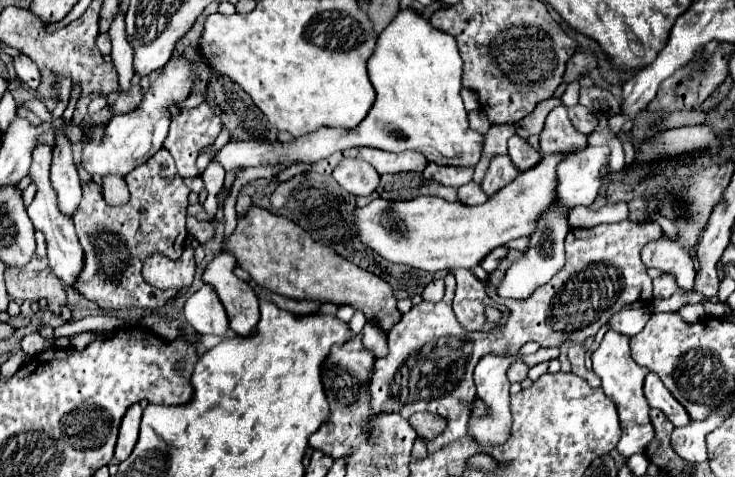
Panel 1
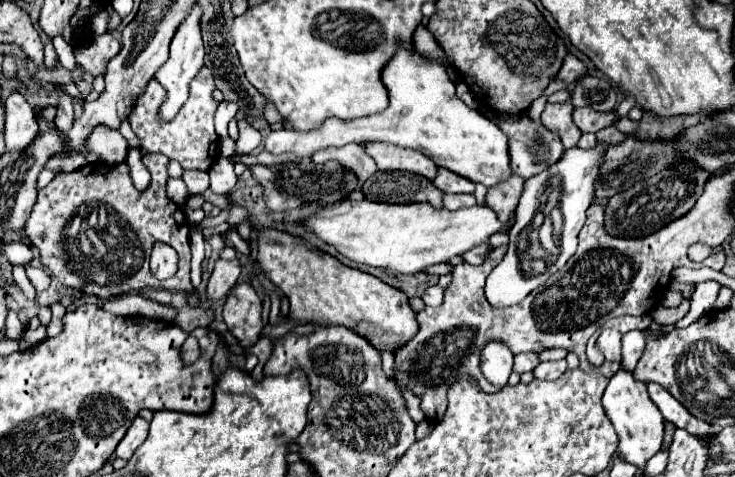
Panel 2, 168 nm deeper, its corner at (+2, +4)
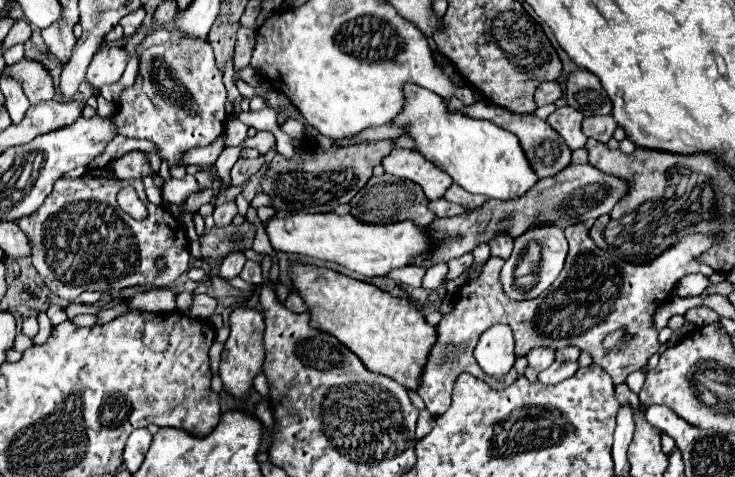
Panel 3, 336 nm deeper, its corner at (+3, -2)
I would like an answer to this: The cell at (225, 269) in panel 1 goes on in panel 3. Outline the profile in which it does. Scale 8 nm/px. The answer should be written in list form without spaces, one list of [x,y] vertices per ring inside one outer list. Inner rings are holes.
[[[236,307],[230,313],[230,337],[224,343],[222,351],[222,363],[220,363],[220,377],[234,397],[242,397],[252,387],[252,379],[262,367],[264,361],[264,347],[262,347],[262,333],[264,333],[264,317],[258,309],[248,307]]]

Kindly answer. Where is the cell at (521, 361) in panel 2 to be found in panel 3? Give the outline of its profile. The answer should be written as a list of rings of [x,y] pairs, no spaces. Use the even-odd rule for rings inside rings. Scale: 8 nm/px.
[[[532,349],[528,355],[528,367],[532,367],[536,373],[544,371],[552,361],[554,361],[554,351],[544,351],[544,349]]]

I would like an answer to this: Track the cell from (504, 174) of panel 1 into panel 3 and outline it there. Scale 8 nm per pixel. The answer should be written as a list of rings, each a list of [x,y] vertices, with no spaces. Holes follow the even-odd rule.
[[[496,233],[490,241],[490,253],[502,259],[508,259],[508,255],[512,253],[512,237],[508,233]]]

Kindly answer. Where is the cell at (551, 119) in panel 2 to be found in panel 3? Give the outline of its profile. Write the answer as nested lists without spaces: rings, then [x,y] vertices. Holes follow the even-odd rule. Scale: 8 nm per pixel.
[[[560,107],[556,109],[552,115],[548,115],[546,123],[558,133],[564,137],[566,145],[570,149],[580,149],[586,145],[586,135],[582,133],[580,129],[580,123],[582,123],[584,115],[572,107]]]

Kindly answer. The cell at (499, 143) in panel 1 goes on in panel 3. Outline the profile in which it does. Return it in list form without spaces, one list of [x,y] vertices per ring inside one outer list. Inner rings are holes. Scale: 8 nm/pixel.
[[[481,244],[477,246],[473,251],[472,255],[474,256],[474,267],[476,267],[476,271],[470,271],[470,277],[476,277],[478,273],[480,273],[480,269],[482,269],[482,265],[488,261],[488,257],[490,257],[490,251],[488,251],[487,244]]]

